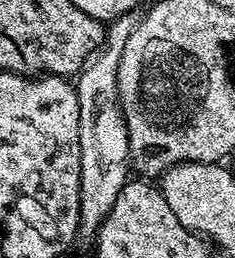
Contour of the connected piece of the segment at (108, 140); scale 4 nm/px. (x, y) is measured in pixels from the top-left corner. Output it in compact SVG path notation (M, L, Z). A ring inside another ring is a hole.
M133 16L118 17L109 22L106 40L101 49L86 62L85 69L76 77L80 103L80 219L78 237L93 242L97 238L106 216L116 203L120 191L132 173L128 127L120 107L118 94L118 68L124 43L132 35L136 21Z

